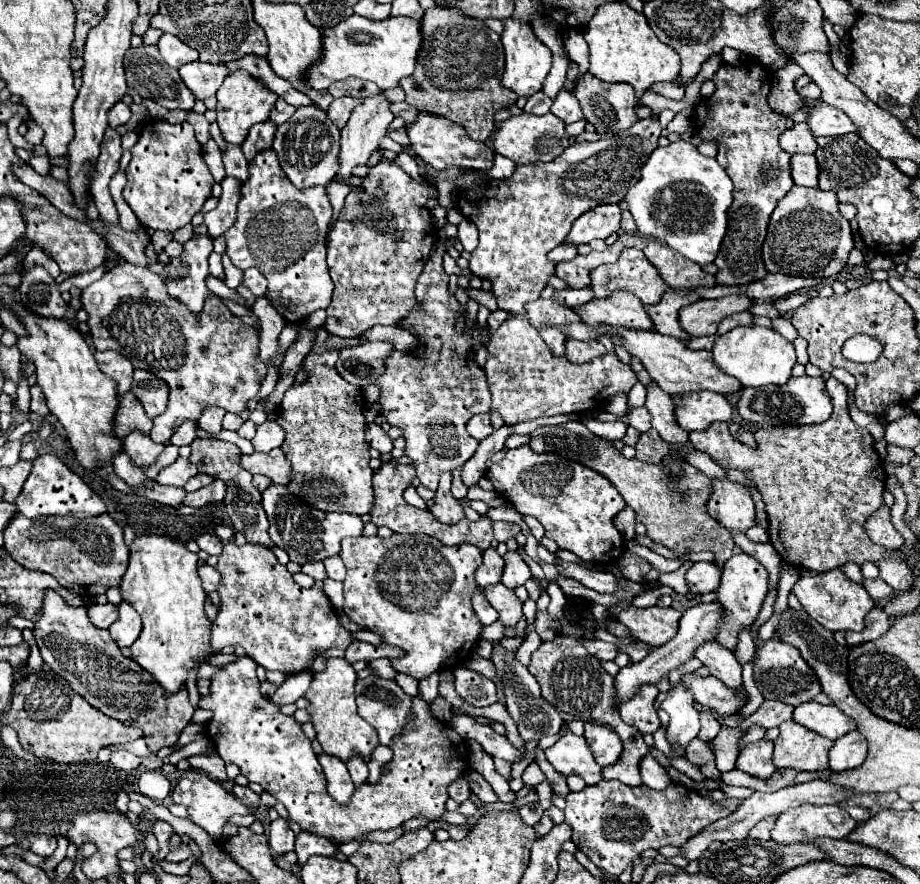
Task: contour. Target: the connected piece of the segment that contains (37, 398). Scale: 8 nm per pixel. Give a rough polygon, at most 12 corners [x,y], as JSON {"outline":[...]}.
{"outline":[[37,385],[31,387],[31,411],[49,415],[45,397]]}

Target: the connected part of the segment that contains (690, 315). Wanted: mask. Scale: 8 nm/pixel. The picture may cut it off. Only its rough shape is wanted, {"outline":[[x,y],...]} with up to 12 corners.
{"outline":[[727,295],[695,301],[679,313],[691,337],[715,335],[723,317],[747,311],[755,299]]}

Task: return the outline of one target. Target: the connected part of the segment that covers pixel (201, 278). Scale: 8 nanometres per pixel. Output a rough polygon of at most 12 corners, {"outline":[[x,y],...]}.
{"outline":[[197,235],[161,273],[169,297],[201,313],[213,241]]}

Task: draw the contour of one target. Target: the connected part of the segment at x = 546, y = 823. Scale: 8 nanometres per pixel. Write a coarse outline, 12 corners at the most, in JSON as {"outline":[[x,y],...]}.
{"outline":[[549,811],[543,813],[541,821],[535,825],[537,839],[545,837],[555,823]]}

